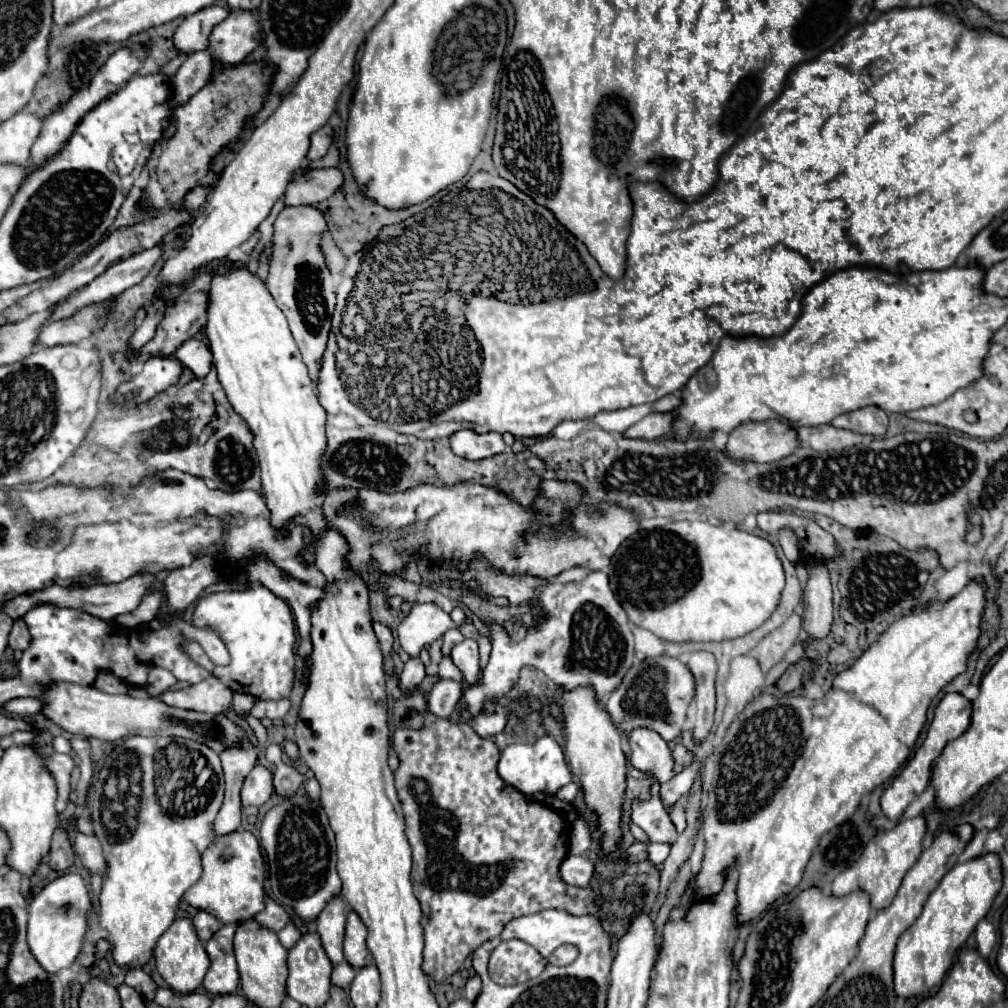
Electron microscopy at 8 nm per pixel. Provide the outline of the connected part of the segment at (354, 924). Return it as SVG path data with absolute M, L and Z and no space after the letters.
M350 911L346 921L346 937L344 937L344 957L358 971L366 965L372 965L372 953L366 947L366 927L362 919Z

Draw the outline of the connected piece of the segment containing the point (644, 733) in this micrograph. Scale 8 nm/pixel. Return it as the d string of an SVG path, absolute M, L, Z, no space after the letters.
M646 727L632 729L628 735L630 745L630 763L646 773L652 773L660 783L666 783L674 777L674 761L668 749L668 743Z

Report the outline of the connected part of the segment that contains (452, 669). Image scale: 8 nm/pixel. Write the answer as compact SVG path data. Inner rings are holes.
M444 655L442 657L442 661L440 661L440 677L442 679L454 679L454 681L462 681L462 673L460 673L460 669L452 663L452 659L448 657L448 655Z

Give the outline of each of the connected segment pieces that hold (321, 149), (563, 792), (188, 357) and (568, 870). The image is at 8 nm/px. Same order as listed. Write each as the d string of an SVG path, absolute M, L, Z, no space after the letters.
M324 125L320 131L316 131L310 139L310 151L308 151L308 159L316 161L322 159L328 153L328 147L332 143L332 127Z
M574 781L574 783L566 785L566 787L562 787L562 789L556 793L556 797L558 797L560 801L564 801L564 803L574 803L574 799L578 797L578 791L580 791L580 783Z
M188 339L188 343L182 343L176 349L174 357L184 367L188 367L196 379L204 379L204 375L208 375L208 371L212 369L212 351L200 339Z
M568 855L560 867L562 879L568 885L576 885L576 887L586 887L594 877L594 871L596 871L596 863L584 855Z

